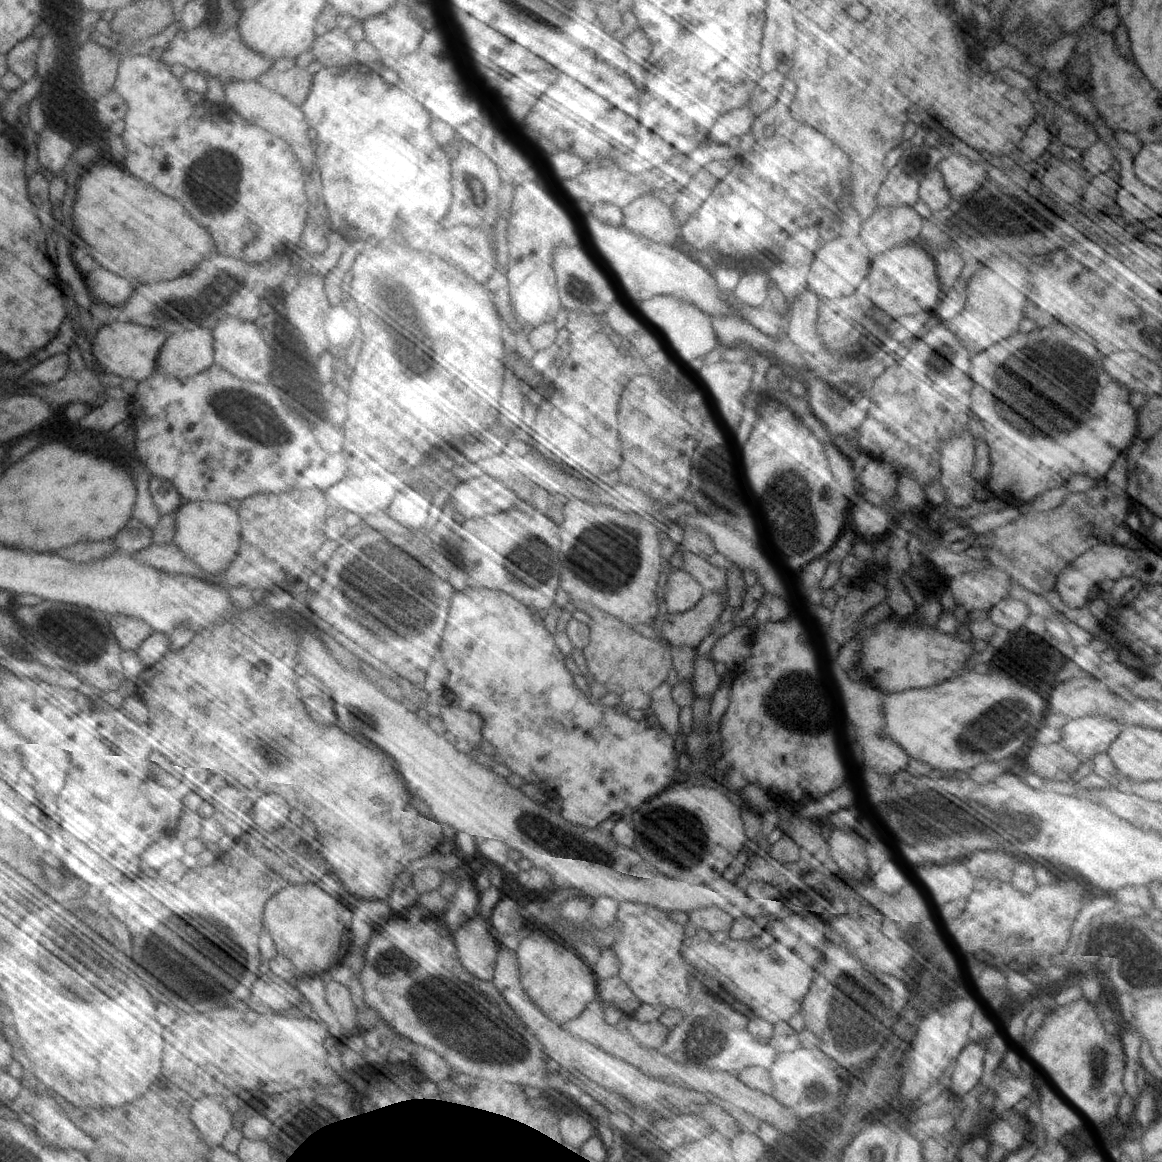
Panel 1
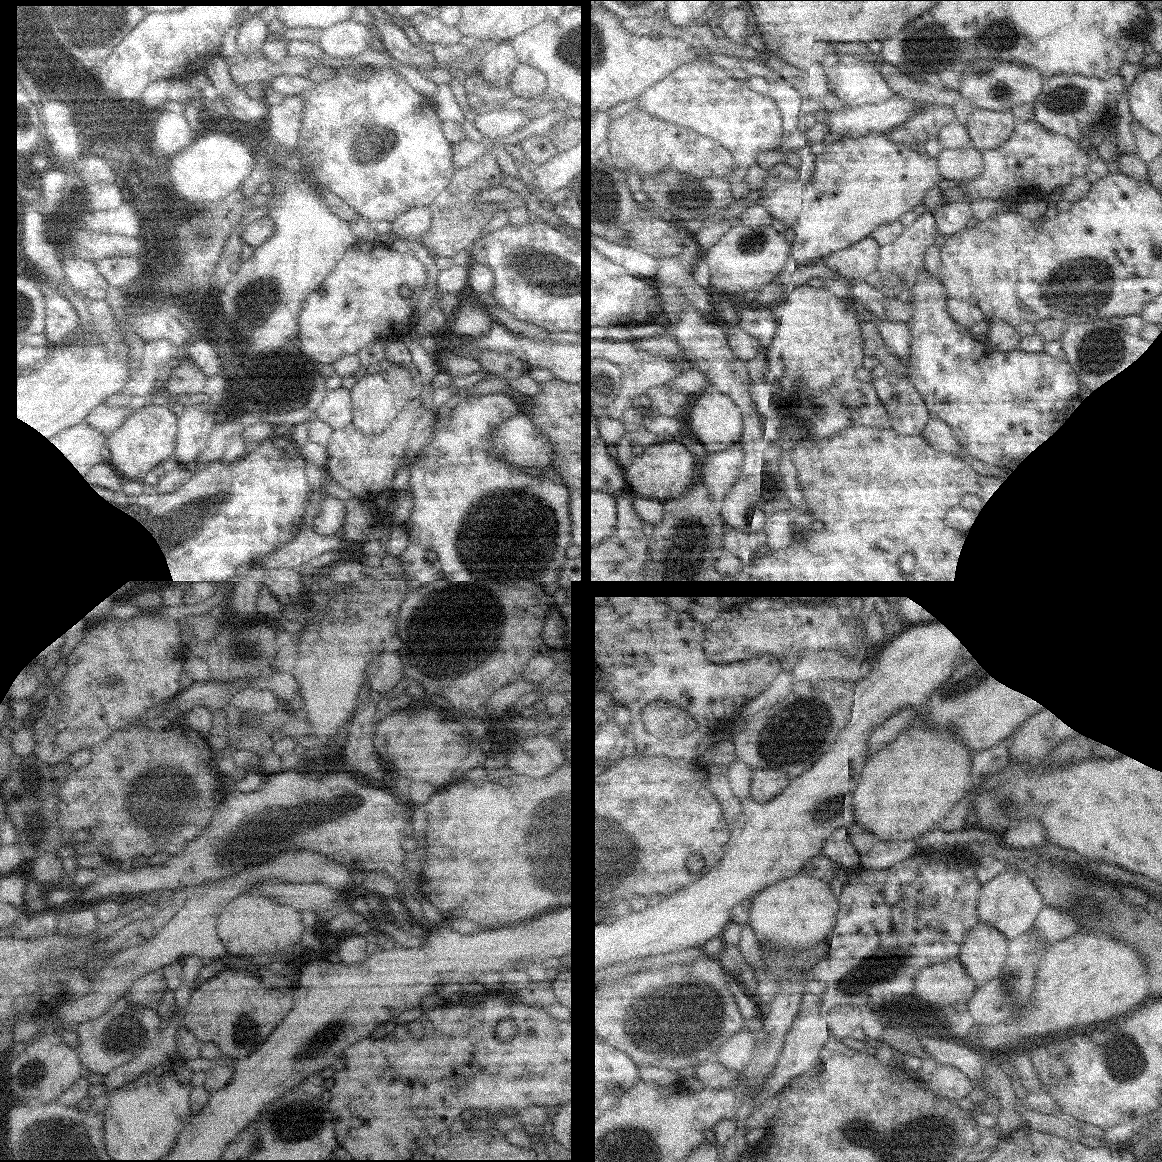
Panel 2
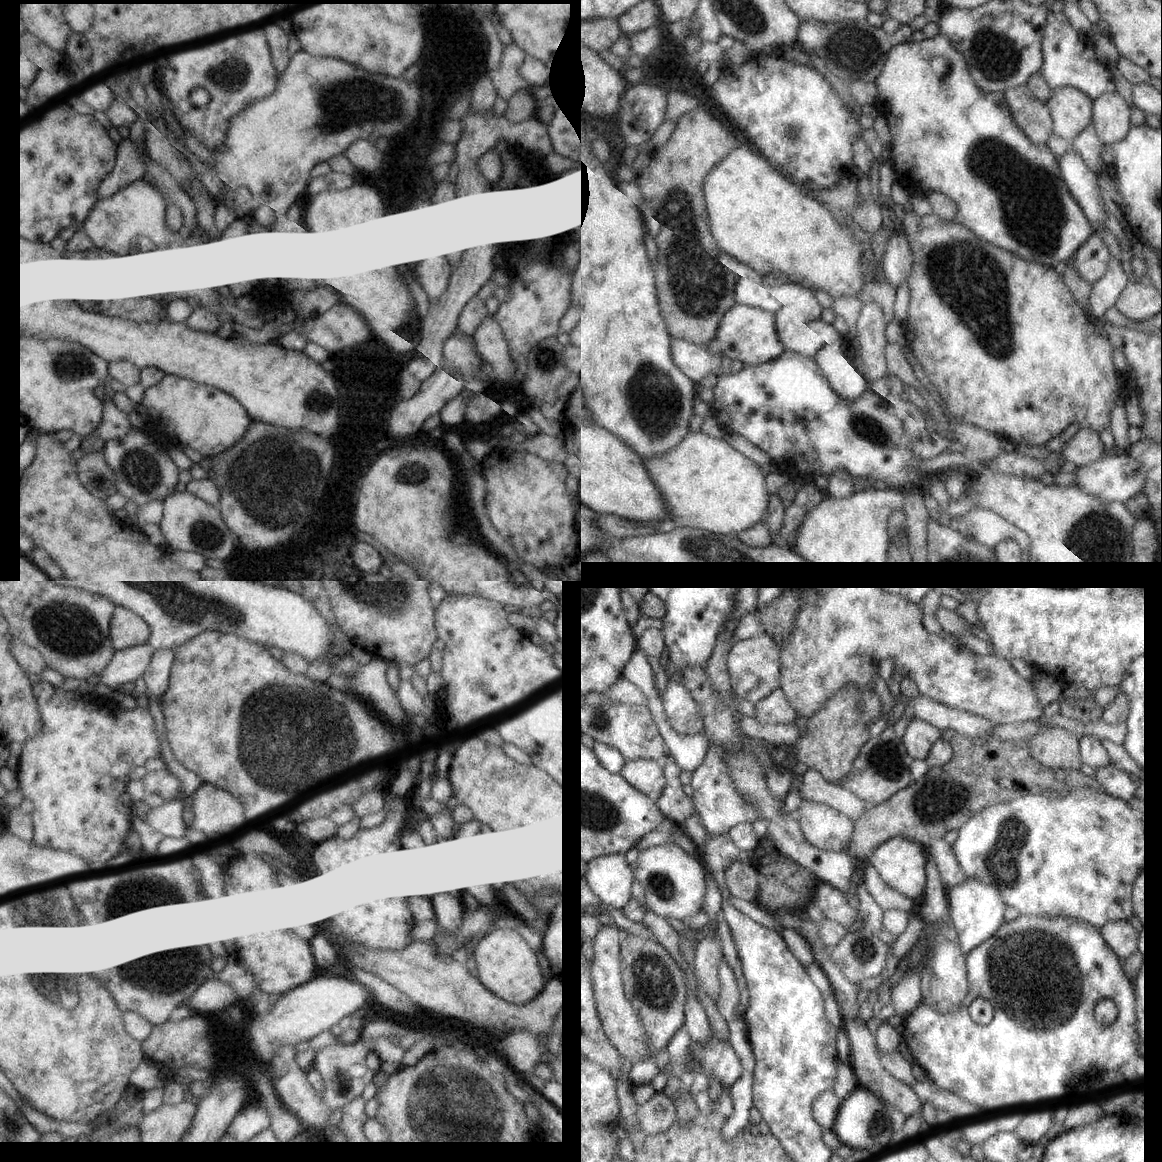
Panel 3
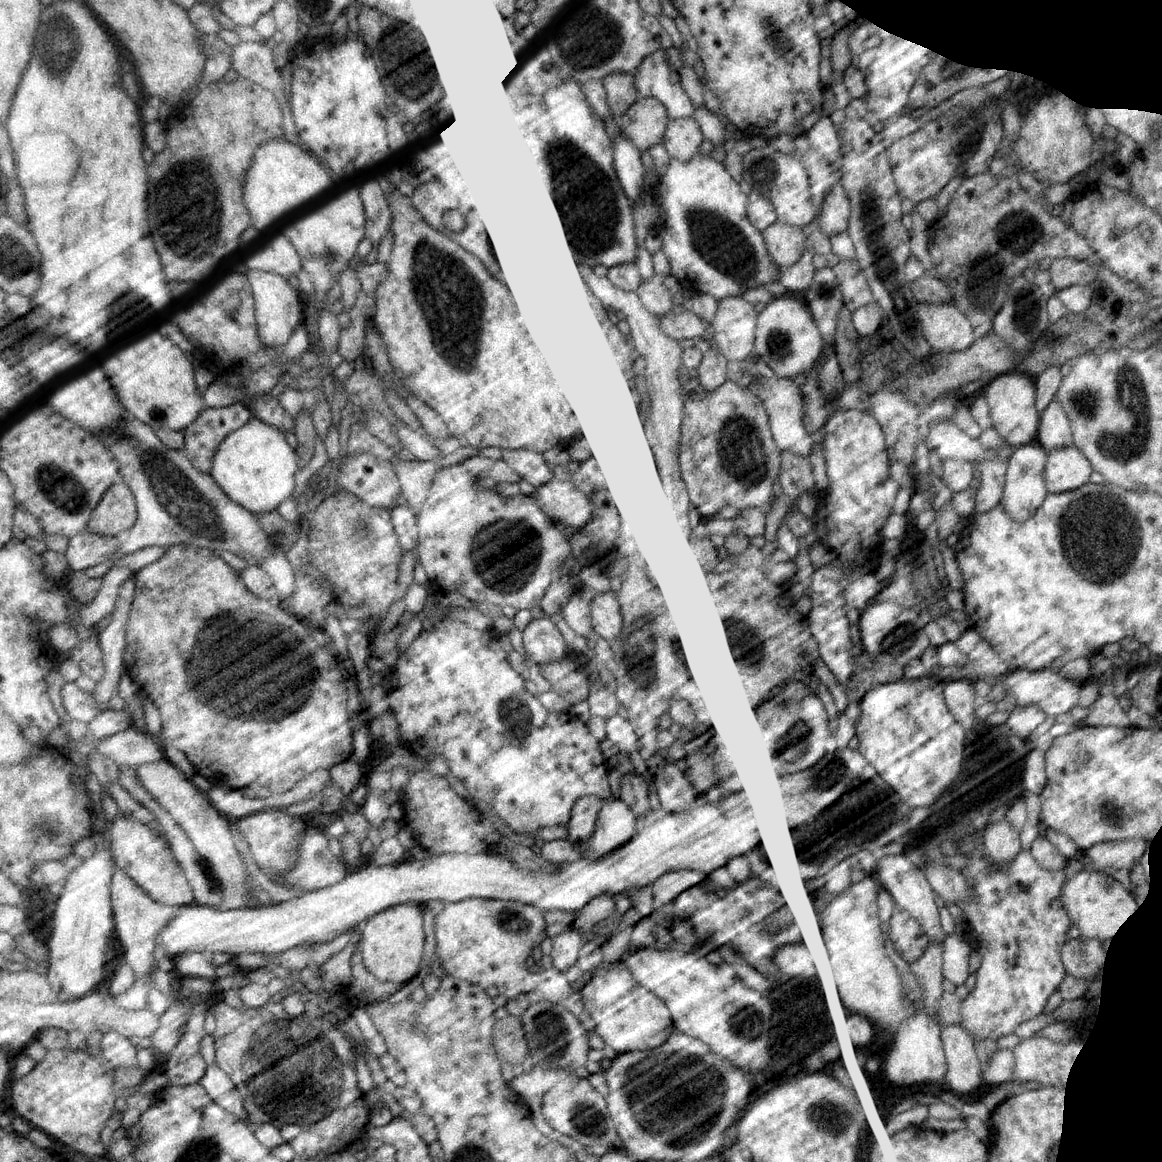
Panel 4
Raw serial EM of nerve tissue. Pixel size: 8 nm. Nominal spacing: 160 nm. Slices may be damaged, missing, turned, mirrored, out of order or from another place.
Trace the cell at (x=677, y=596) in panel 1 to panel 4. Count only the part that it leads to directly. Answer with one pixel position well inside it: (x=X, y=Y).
(x=606, y=613)

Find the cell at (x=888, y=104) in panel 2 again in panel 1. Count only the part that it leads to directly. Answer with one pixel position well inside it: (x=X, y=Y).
(x=585, y=286)

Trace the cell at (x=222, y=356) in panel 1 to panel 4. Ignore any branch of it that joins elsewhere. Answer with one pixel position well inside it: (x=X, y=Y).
(x=278, y=306)

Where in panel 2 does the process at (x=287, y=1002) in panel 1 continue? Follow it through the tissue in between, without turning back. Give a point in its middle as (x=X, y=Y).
(x=390, y=670)

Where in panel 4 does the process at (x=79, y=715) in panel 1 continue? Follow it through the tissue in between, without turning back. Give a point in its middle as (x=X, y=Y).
(x=16, y=628)

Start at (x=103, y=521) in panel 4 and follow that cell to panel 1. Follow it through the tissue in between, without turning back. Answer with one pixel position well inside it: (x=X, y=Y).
(x=131, y=632)

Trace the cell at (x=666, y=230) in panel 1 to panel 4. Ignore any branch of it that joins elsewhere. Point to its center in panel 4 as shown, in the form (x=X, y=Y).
(x=786, y=243)

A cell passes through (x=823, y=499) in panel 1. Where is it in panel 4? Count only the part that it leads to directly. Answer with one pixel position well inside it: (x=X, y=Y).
(x=850, y=520)

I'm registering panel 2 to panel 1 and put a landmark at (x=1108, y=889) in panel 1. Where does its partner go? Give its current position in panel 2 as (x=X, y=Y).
(x=49, y=342)

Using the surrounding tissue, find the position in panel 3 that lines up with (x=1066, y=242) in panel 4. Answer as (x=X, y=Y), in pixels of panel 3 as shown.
(x=906, y=705)

